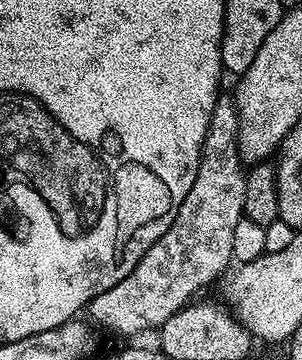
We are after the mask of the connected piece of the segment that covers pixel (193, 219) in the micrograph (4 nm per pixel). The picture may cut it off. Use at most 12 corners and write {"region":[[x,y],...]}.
{"region":[[219,96],[174,222],[89,320],[158,329],[229,268],[247,176]]}

